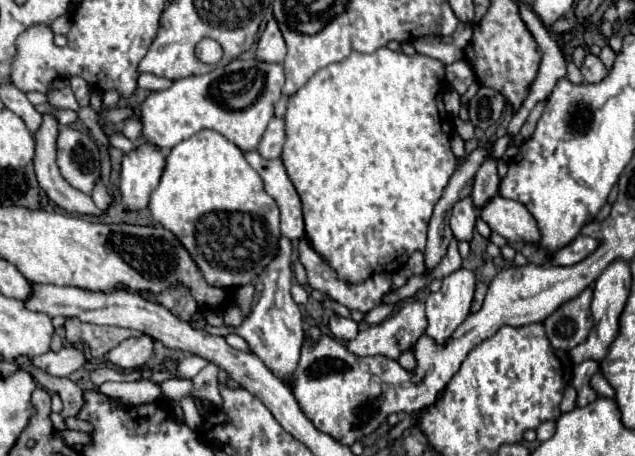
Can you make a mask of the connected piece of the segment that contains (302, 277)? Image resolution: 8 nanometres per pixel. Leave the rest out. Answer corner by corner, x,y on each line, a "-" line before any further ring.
292,242
291,261
294,267
293,271
294,271
294,276
296,281
302,286
307,285
307,275
306,275
305,268
299,262
299,259
298,259
297,242

